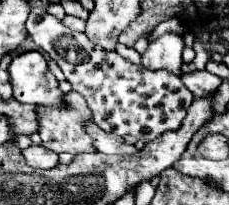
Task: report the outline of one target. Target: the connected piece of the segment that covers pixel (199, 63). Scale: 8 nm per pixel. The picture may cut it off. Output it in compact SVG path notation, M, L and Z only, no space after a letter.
M197 40L193 48L195 48L197 56L195 56L195 60L193 60L193 62L189 62L189 64L183 64L183 66L181 66L181 72L183 72L183 74L185 74L185 72L193 72L193 70L203 70L203 68L205 68L205 64L207 64L207 60L209 60L209 54L203 50L201 40Z

